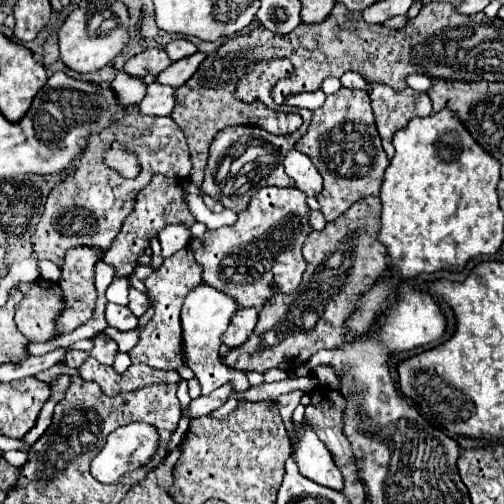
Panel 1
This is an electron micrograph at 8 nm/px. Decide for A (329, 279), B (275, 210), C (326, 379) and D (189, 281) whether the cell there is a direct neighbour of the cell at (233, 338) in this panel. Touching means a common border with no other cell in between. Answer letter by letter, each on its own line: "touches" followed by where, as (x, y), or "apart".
A: touches (251, 331)
B: touches (249, 307)
C: apart
D: apart

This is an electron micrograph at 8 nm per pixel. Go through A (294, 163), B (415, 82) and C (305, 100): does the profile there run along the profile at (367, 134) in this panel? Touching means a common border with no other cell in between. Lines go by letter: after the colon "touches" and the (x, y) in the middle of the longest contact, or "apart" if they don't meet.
A: touches (315, 168)
B: apart
C: touches (321, 105)

